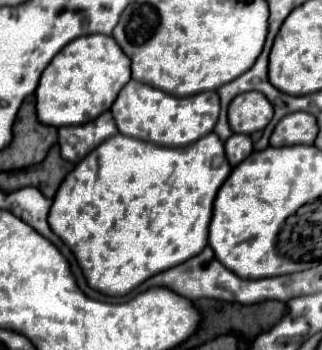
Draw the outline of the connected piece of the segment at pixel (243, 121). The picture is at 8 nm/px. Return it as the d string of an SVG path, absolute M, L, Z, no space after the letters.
M243 92L231 102L231 130L251 134L263 130L273 118L273 106L261 92Z

